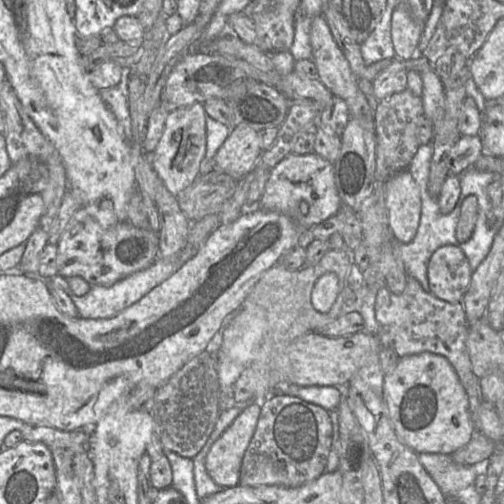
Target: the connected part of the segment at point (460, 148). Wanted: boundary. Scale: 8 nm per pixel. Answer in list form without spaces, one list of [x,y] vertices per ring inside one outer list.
[[[480,134],[477,136],[461,135],[448,152],[448,175],[459,176],[471,167],[481,156]]]

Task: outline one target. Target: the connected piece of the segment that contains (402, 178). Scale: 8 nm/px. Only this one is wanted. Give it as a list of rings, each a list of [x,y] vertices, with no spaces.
[[[401,171],[384,181],[382,187],[389,231],[397,242],[411,242],[421,217],[417,183],[410,172]]]

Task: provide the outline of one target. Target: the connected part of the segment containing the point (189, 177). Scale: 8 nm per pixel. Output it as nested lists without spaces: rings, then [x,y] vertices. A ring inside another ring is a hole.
[[[201,103],[169,112],[165,120],[163,135],[154,152],[150,154],[155,172],[166,189],[175,197],[193,184],[200,175],[200,164],[207,147],[206,117],[207,113]]]

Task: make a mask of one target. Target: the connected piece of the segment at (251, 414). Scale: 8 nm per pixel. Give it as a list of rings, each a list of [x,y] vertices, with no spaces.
[[[249,403],[207,453],[206,471],[222,488],[239,485],[242,460],[254,435],[260,412],[261,403]]]

